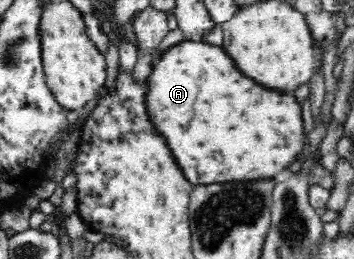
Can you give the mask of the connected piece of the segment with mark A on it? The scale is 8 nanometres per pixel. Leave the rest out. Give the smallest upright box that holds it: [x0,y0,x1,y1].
[149,40,307,185]

